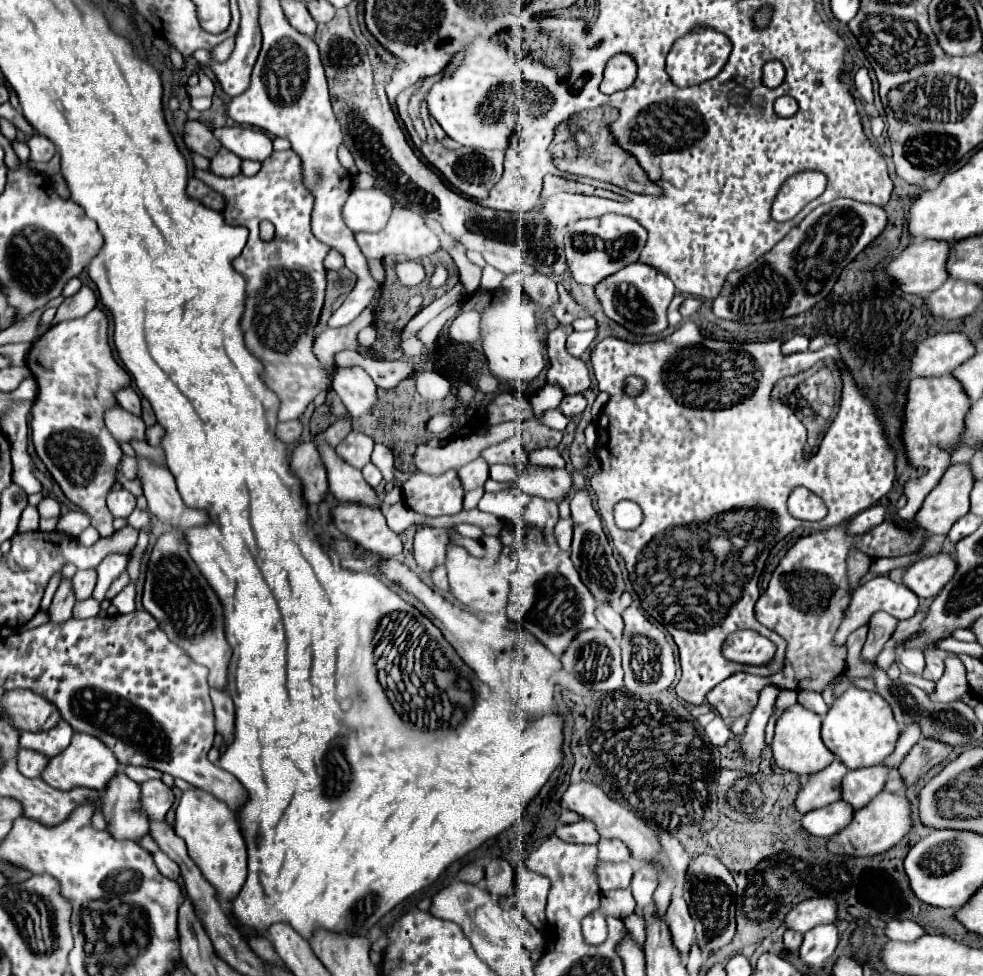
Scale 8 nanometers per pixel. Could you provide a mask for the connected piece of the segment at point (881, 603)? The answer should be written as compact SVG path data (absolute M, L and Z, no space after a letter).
M876 576L876 578L872 578L870 582L858 586L858 588L854 590L852 600L850 600L850 606L848 606L848 610L844 612L844 618L842 618L842 622L840 622L840 628L838 628L836 634L834 634L834 644L836 644L836 646L844 644L846 638L848 638L848 634L854 632L856 628L864 626L864 624L868 622L868 618L870 618L874 612L878 612L878 610L884 610L884 612L892 614L894 618L898 618L898 620L908 620L908 618L912 618L912 616L918 612L918 598L916 598L916 594L910 594L910 590L908 590L904 584L892 582L888 576Z

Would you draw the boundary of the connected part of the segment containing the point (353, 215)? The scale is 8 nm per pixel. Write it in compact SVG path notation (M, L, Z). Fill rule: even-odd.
M378 188L352 190L344 204L344 222L352 232L380 232L392 214L392 200Z

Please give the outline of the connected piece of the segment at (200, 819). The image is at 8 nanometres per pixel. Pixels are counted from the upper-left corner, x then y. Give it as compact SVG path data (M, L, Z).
M188 790L178 802L174 828L178 836L184 838L190 858L200 868L202 876L214 886L220 900L232 902L246 882L246 844L232 810L208 792Z

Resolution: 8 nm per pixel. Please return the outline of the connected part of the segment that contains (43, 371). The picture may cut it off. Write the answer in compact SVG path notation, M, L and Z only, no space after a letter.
M94 308L84 318L54 324L30 346L30 352L26 354L26 366L30 368L34 380L38 382L38 400L32 408L32 424L30 424L36 454L44 462L52 478L58 482L64 496L80 510L88 512L90 524L100 532L100 536L108 536L114 532L112 528L114 516L106 506L106 494L116 484L116 470L122 460L122 450L120 444L106 430L104 414L112 406L118 406L116 392L122 388L130 388L132 376L112 356L112 348L108 344L106 314Z

